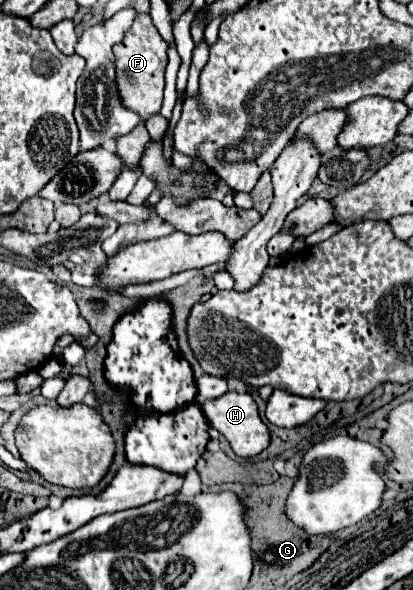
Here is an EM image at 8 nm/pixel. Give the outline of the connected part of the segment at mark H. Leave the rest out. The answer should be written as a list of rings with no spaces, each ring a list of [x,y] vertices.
[[[226,392],[226,394],[220,396],[220,398],[214,398],[214,400],[204,402],[204,404],[202,404],[202,410],[204,410],[208,422],[210,422],[220,434],[224,434],[224,438],[230,442],[230,446],[232,446],[232,450],[234,450],[236,456],[252,458],[252,456],[258,456],[262,450],[268,448],[268,444],[270,444],[268,426],[260,420],[260,416],[258,416],[258,406],[256,406],[256,402],[252,400],[250,394]]]

